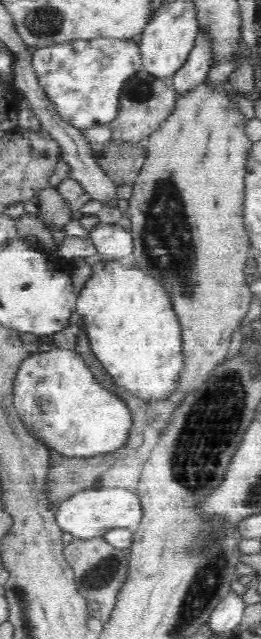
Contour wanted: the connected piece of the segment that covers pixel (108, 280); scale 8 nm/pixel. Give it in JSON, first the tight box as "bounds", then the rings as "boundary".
{"bounds":[75,261,188,403],"boundary":[[[110,261],[108,265],[96,268],[94,274],[85,283],[83,290],[77,297],[75,310],[77,310],[77,312],[85,319],[89,345],[91,346],[93,353],[100,360],[102,366],[104,366],[104,369],[108,372],[108,375],[112,377],[114,383],[116,383],[118,387],[126,389],[130,395],[134,395],[134,397],[138,397],[147,403],[163,402],[172,397],[172,395],[178,391],[184,377],[184,369],[188,367],[188,361],[183,350],[184,346],[181,325],[177,320],[177,315],[172,309],[168,295],[160,289],[160,284],[156,285],[156,283],[154,283],[152,277],[142,273],[140,269],[136,269],[131,262]]]}

